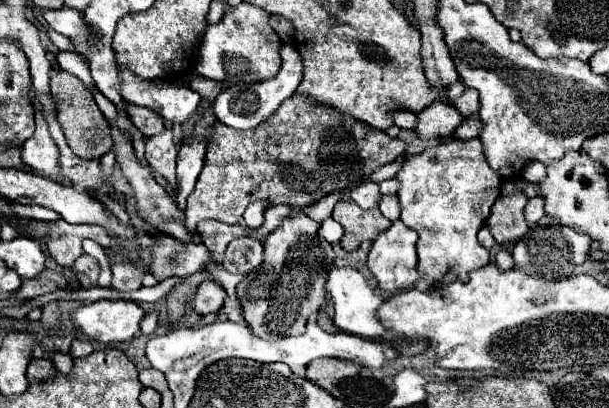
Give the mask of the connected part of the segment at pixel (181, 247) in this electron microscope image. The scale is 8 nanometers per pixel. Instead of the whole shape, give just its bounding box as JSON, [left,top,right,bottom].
[149,233,213,281]

